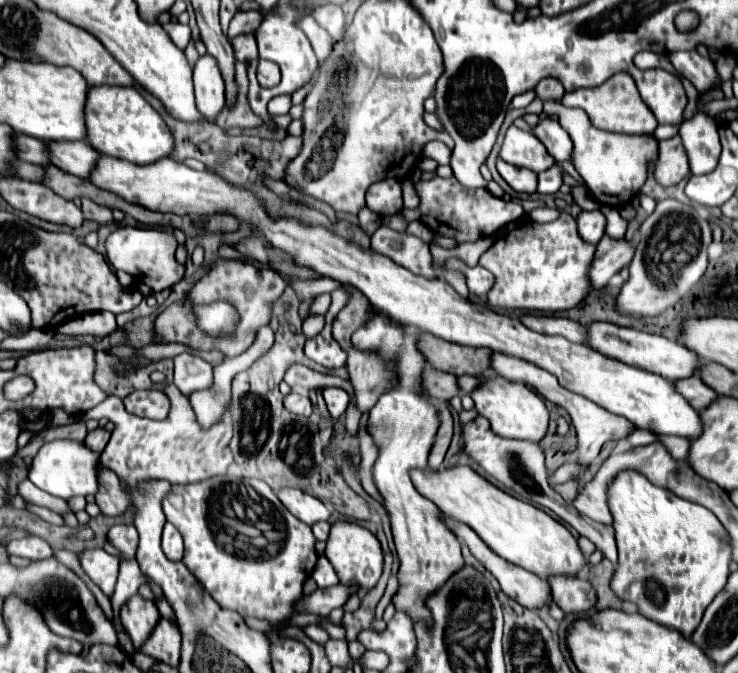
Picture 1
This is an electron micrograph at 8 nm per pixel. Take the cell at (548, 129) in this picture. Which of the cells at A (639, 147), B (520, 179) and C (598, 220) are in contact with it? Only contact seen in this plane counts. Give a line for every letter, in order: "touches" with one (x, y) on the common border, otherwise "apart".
A: touches (567, 134)
B: apart
C: apart

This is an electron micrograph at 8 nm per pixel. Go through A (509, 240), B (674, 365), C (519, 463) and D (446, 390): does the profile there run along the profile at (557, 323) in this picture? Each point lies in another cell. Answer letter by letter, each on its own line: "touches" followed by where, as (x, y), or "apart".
A: touches (544, 313)
B: touches (585, 335)
C: apart
D: apart

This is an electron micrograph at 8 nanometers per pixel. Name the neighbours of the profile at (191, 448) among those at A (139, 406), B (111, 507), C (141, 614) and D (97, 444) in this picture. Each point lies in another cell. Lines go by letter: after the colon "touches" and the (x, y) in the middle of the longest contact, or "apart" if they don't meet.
A: touches (149, 417)
B: touches (116, 475)
C: apart
D: touches (107, 442)

